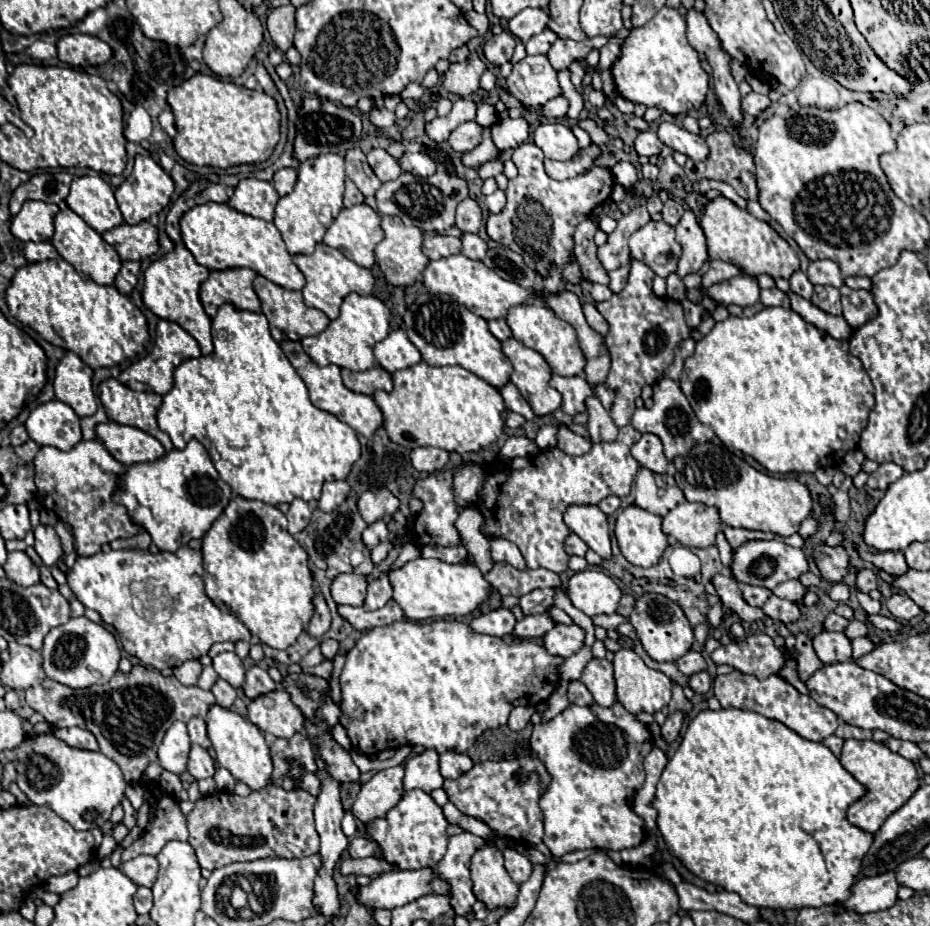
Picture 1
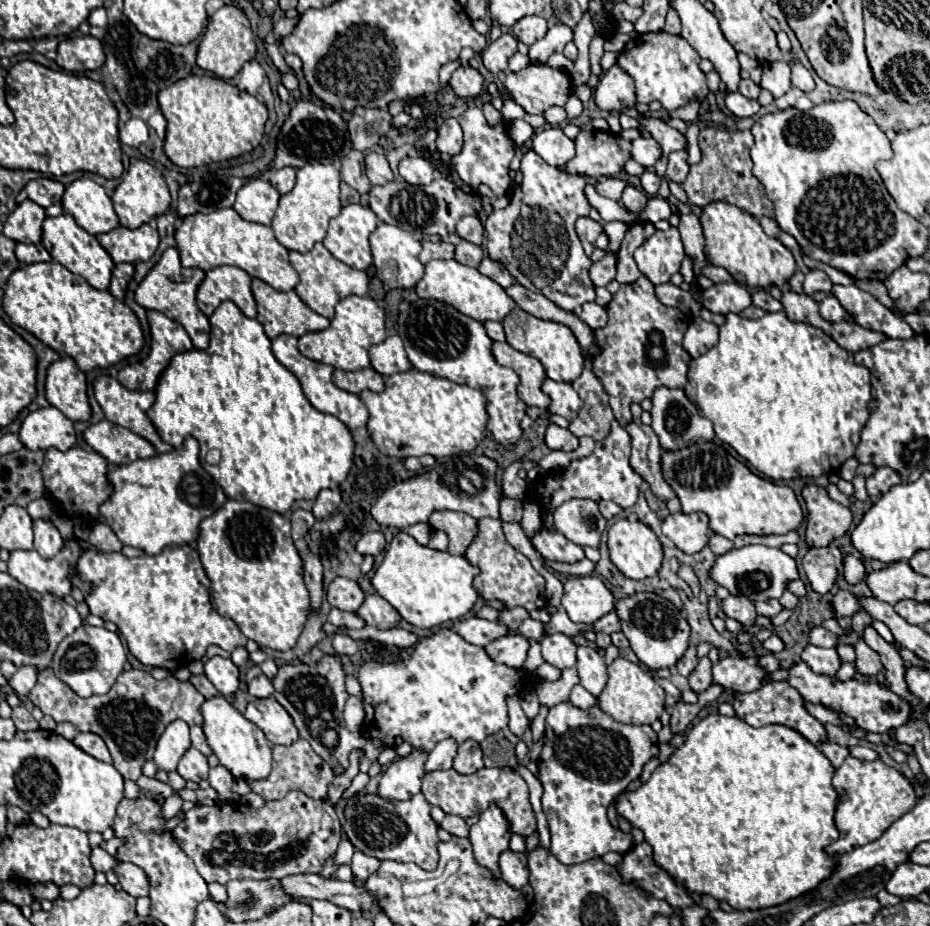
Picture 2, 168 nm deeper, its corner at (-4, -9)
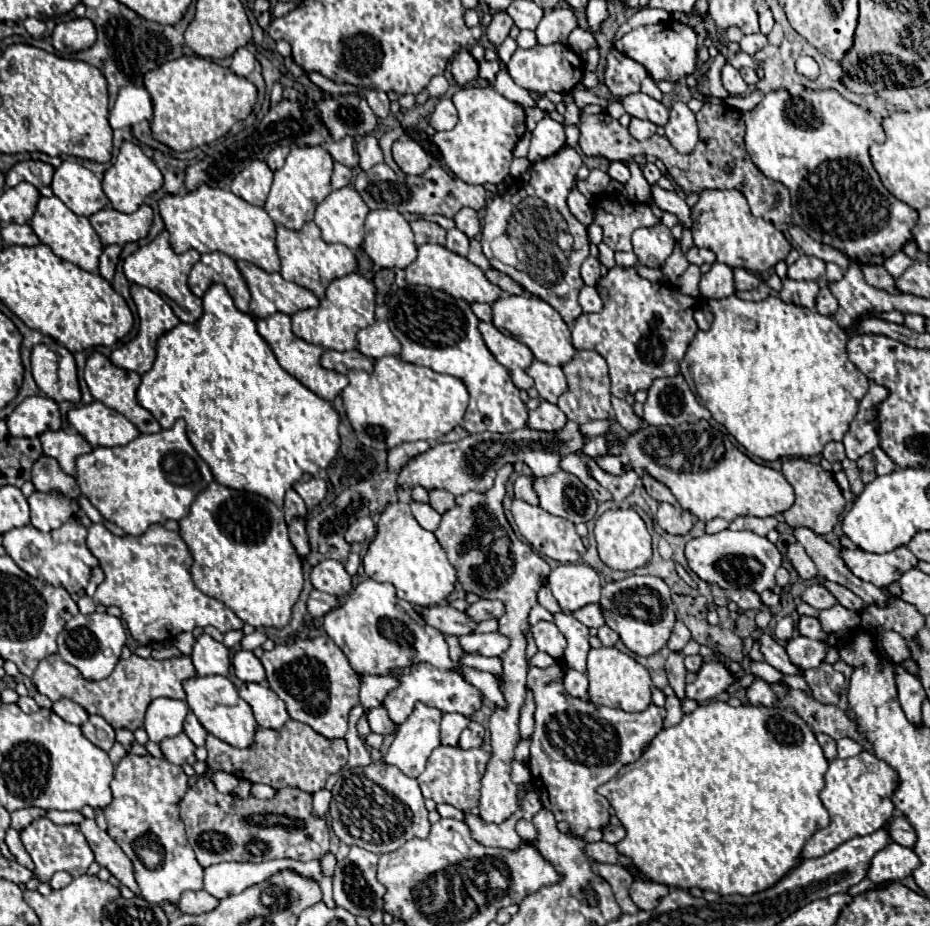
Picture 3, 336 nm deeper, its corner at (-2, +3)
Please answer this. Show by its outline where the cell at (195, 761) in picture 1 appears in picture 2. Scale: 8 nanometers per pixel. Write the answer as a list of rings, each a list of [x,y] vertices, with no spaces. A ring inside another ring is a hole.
[[[190,748],[180,764],[178,764],[178,774],[184,778],[184,780],[192,780],[192,782],[200,782],[200,780],[206,780],[208,778],[208,760],[206,756],[200,756],[200,752],[196,752],[196,748]]]

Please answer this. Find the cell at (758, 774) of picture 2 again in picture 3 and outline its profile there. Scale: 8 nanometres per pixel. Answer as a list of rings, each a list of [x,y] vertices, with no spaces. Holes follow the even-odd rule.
[[[710,702],[698,706],[694,712],[684,714],[680,724],[664,728],[644,750],[644,754],[632,762],[620,768],[620,772],[606,782],[604,786],[598,788],[598,792],[612,804],[616,810],[618,820],[622,822],[626,830],[626,838],[616,844],[616,850],[630,858],[632,868],[626,866],[626,870],[634,872],[638,870],[646,880],[674,886],[674,888],[700,888],[700,890],[712,890],[722,896],[728,894],[742,894],[742,896],[752,896],[756,892],[762,892],[770,886],[774,886],[786,872],[790,872],[798,864],[800,850],[804,842],[820,828],[826,828],[830,824],[830,816],[826,808],[820,802],[820,790],[824,788],[824,774],[828,770],[828,760],[824,758],[824,752],[814,736],[814,732],[808,728],[808,724],[790,708],[766,708],[766,706],[752,706],[752,704],[742,704],[742,706],[730,706],[728,702]]]

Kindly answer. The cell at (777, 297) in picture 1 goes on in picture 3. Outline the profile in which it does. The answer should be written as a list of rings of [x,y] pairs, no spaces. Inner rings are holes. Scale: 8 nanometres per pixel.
[[[732,268],[734,272],[734,286],[736,290],[750,290],[760,284],[760,278],[752,272],[746,272],[744,268]]]

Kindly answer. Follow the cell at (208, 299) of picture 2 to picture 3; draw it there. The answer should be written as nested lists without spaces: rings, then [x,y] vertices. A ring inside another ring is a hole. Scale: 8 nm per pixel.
[[[222,252],[202,254],[200,260],[194,264],[194,268],[188,274],[188,288],[196,296],[202,296],[214,282],[220,282],[228,288],[240,312],[248,312],[250,292],[246,288],[246,282],[240,270],[236,268],[236,262]]]

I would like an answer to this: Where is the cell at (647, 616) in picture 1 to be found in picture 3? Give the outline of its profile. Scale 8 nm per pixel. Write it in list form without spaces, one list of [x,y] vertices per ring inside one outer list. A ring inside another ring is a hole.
[[[628,576],[602,586],[600,598],[606,626],[610,626],[624,646],[638,656],[656,654],[670,638],[676,622],[676,608],[670,598],[670,588],[656,576]]]

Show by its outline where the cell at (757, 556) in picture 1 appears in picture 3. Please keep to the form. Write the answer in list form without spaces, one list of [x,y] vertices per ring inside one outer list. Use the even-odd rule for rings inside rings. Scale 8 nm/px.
[[[722,530],[716,534],[704,534],[698,538],[692,538],[686,544],[686,560],[688,566],[698,578],[702,578],[708,584],[718,584],[724,590],[738,590],[738,588],[750,588],[754,592],[772,590],[776,586],[774,574],[782,564],[782,556],[778,548],[768,542],[766,538],[750,532],[750,530]]]

